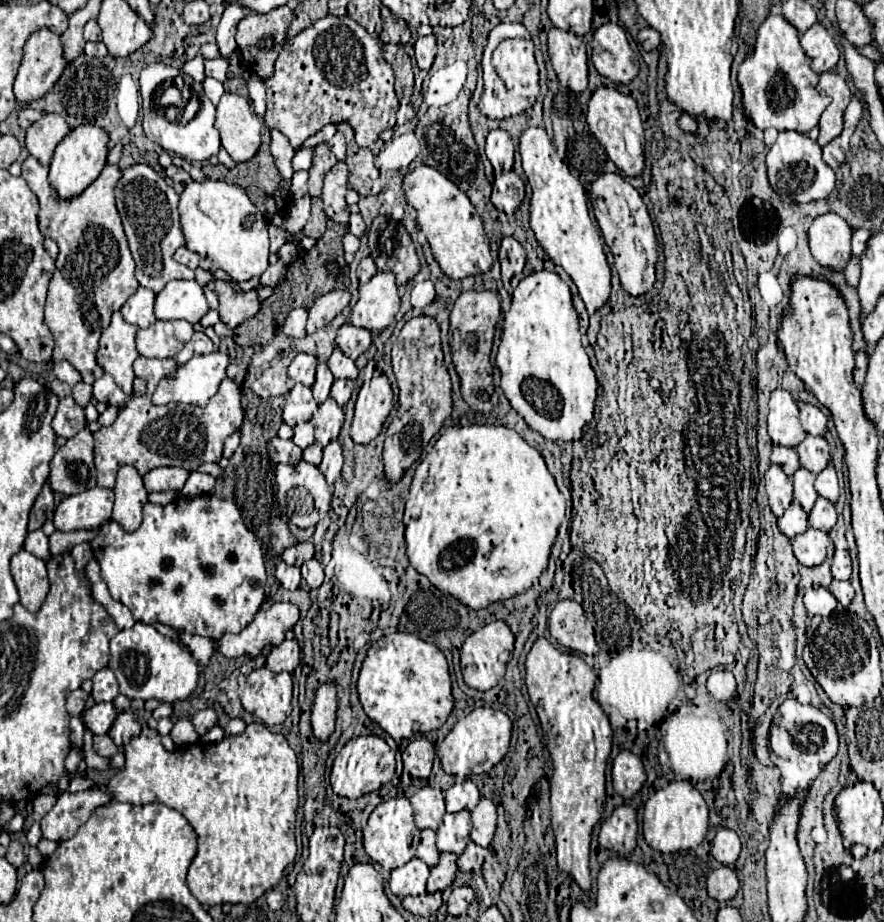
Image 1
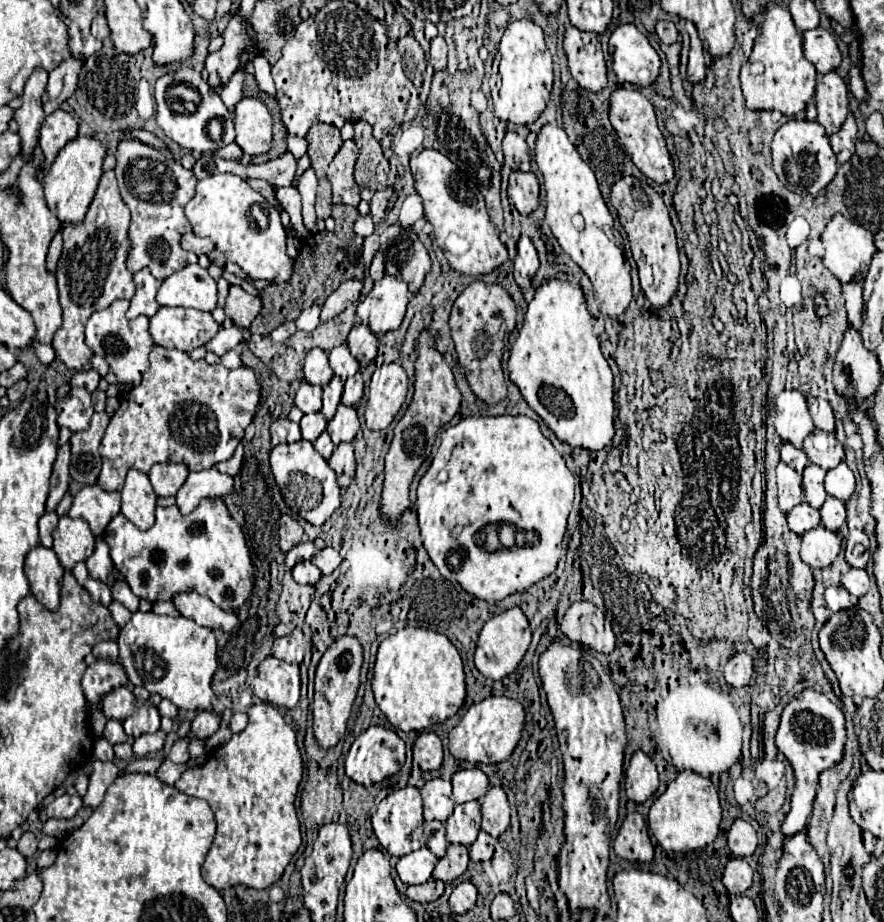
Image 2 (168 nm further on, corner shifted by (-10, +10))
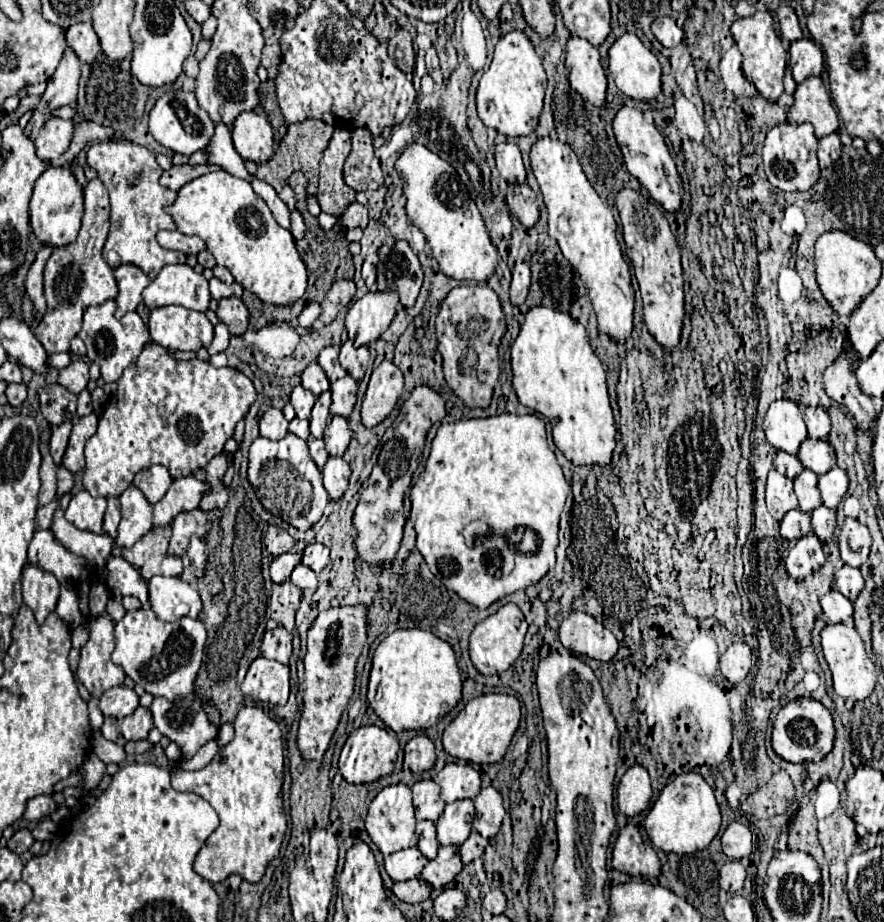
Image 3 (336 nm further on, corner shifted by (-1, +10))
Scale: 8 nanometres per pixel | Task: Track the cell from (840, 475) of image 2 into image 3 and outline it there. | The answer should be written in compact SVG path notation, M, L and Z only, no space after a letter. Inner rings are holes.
M834 466L826 474L818 476L818 488L822 492L822 502L828 508L836 508L840 504L840 500L846 496L848 474L844 470L840 470L838 466Z

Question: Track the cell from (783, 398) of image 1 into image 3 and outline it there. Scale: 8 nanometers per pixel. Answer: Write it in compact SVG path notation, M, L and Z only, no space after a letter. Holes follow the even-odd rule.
M778 398L770 404L764 418L764 434L776 450L796 454L802 440L806 438L806 424L798 404L788 398Z

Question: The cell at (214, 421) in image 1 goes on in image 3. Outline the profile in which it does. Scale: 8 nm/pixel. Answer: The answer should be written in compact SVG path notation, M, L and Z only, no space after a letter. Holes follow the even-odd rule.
M150 342L150 344L142 350L142 354L138 356L138 368L130 368L130 372L126 372L126 376L122 376L122 380L118 380L118 390L116 390L116 394L108 400L108 406L106 406L106 410L104 410L102 416L100 416L96 434L86 442L86 450L84 450L84 452L86 452L86 468L84 468L84 480L82 480L82 482L84 482L84 488L86 488L94 498L98 498L98 496L104 496L104 498L120 496L120 494L130 486L130 482L132 482L132 478L136 476L136 472L140 472L142 468L148 468L148 466L152 466L152 464L162 464L162 466L166 466L174 478L178 478L178 476L188 476L188 474L196 474L198 470L202 470L202 468L212 460L212 456L216 456L216 454L220 454L220 452L224 450L226 440L234 436L236 424L248 414L248 408L250 408L250 404L252 404L254 400L256 400L254 384L252 384L252 380L246 378L240 370L234 370L234 368L228 368L228 366L224 366L224 368L214 368L210 362L200 362L198 358L188 360L188 362L180 362L180 360L172 358L172 354L166 352L166 348L162 348L162 346L154 344L154 342Z

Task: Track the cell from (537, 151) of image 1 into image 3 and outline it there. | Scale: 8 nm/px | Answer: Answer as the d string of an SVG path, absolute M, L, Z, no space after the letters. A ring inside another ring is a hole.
M552 136L538 138L532 144L532 150L530 150L530 166L532 166L532 172L534 172L536 180L538 180L538 184L540 184L540 190L542 190L542 196L544 196L544 204L546 204L546 210L548 210L548 234L558 242L564 258L572 264L572 268L578 272L578 276L582 278L584 286L588 288L588 296L592 298L594 312L598 316L598 328L602 332L606 332L608 336L612 336L614 340L624 342L632 332L634 290L632 290L632 284L630 284L630 268L624 262L622 250L620 250L618 240L616 240L616 222L614 222L612 210L598 198L598 194L594 192L590 182L586 180L586 176L584 176L584 172L582 172L582 168L578 164L578 158L574 156L572 148L568 144L564 144L564 142L560 142L558 138L552 138ZM562 216L568 218L568 224L570 224L570 232L568 234L562 234L558 230L558 220Z

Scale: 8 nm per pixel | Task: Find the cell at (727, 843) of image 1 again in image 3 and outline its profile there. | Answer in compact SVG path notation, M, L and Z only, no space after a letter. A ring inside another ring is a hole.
M732 822L722 834L722 852L730 860L740 860L750 856L754 850L754 834L740 822Z

